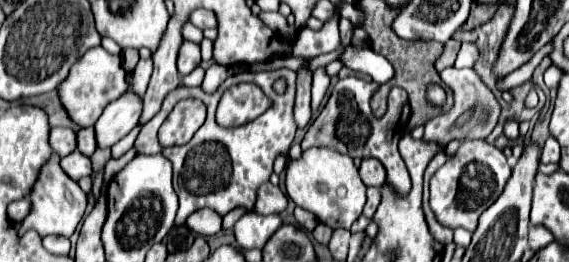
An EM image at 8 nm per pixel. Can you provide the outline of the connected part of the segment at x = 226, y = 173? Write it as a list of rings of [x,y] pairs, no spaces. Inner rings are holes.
[[[275,69],[275,71],[261,71],[261,73],[251,73],[251,71],[241,71],[225,79],[215,93],[205,93],[201,87],[185,87],[179,85],[175,91],[171,91],[165,101],[161,111],[141,127],[135,149],[137,153],[163,153],[171,163],[173,163],[173,187],[175,193],[179,195],[179,211],[175,217],[175,225],[185,223],[185,219],[191,215],[191,211],[197,211],[201,207],[209,207],[217,211],[219,215],[229,213],[235,207],[243,207],[247,211],[253,209],[255,203],[255,193],[259,185],[269,181],[269,175],[273,173],[273,161],[281,153],[289,153],[289,147],[293,143],[297,125],[293,119],[293,99],[295,99],[295,71],[291,69]],[[277,79],[283,79],[287,83],[285,93],[277,93],[273,89],[273,83]],[[251,81],[261,87],[263,93],[273,99],[273,107],[267,109],[263,115],[259,115],[255,121],[241,125],[241,127],[219,127],[215,123],[215,109],[221,99],[221,93],[237,83]],[[187,97],[197,97],[207,105],[207,121],[205,125],[193,135],[193,139],[187,145],[181,147],[161,147],[157,141],[157,129],[169,115],[169,111],[175,107],[177,101],[187,99]]]

